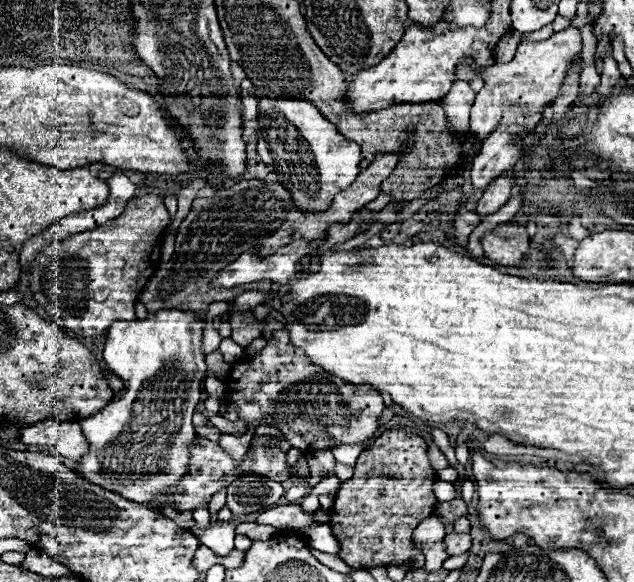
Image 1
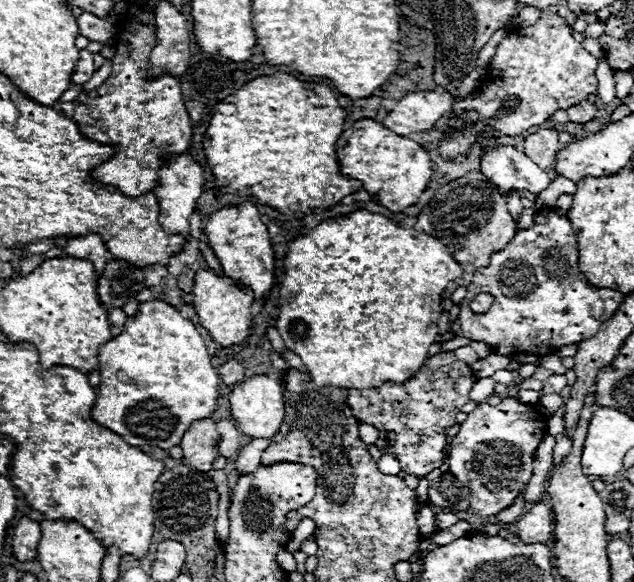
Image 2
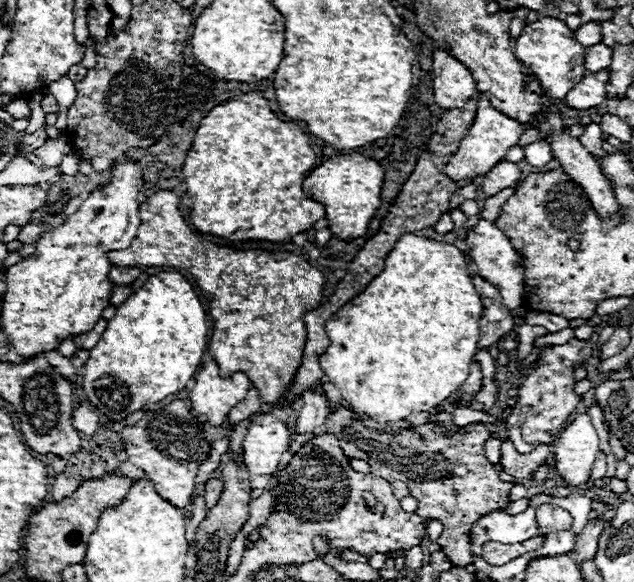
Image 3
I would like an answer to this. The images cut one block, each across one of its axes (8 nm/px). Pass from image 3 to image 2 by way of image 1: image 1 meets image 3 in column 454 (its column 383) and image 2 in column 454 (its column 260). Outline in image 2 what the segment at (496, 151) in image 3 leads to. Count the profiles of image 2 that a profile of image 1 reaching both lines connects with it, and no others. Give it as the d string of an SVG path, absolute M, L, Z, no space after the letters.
M458 178L436 190L436 196L420 210L414 230L426 232L450 248L454 258L462 264L462 280L468 286L474 272L490 264L492 252L502 250L514 238L516 222L494 184L488 180Z

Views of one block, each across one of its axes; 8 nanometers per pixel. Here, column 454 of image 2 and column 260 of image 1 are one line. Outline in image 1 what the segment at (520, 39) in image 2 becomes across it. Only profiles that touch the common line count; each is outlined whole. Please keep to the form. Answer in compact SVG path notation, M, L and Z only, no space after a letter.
M262 98L258 104L258 154L262 160L278 174L278 182L288 188L292 198L296 200L298 208L312 210L312 212L324 212L328 210L332 198L348 188L360 174L360 146L342 134L338 134L336 124L326 120L320 110L306 102L306 100L272 100L272 98Z

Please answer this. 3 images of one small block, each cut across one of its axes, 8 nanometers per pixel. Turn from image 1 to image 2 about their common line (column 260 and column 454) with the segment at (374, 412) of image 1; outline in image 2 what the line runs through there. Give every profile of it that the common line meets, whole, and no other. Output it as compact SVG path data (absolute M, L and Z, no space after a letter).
M440 352L426 360L426 364L420 368L418 376L406 384L382 384L382 388L370 388L370 390L350 390L348 392L348 404L354 412L354 416L362 424L372 424L378 432L394 430L398 434L394 446L382 446L380 450L384 454L394 454L400 462L402 472L424 478L432 470L442 466L442 448L446 444L446 430L456 424L456 414L462 410L462 406L470 400L470 390L476 384L476 378L472 374L472 368L456 358L454 352Z

